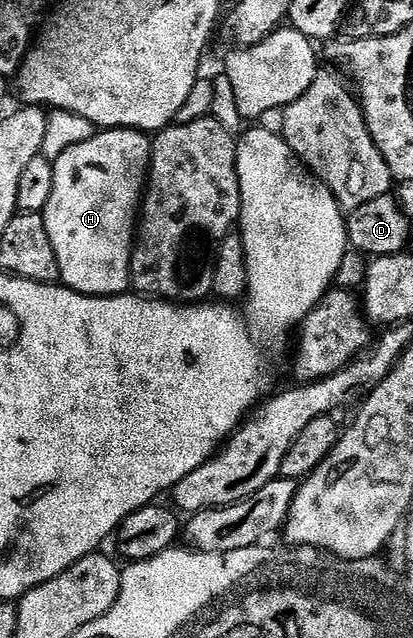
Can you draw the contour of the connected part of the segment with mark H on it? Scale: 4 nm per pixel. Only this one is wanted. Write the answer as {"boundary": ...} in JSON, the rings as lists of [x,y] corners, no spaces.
{"boundary":[[[109,128],[96,131],[89,142],[81,142],[65,154],[61,154],[53,162],[53,194],[49,194],[49,202],[41,215],[45,222],[45,230],[49,230],[49,242],[53,242],[53,250],[57,254],[59,263],[59,280],[74,292],[81,292],[85,296],[118,296],[131,288],[131,250],[135,247],[135,233],[137,231],[137,217],[141,211],[141,201],[151,166],[151,140],[144,133],[134,128]]]}

